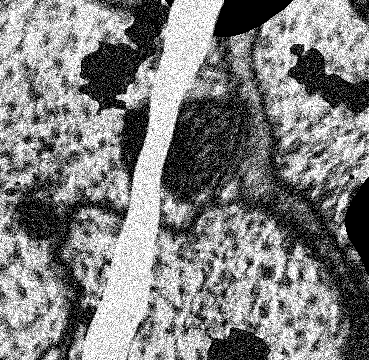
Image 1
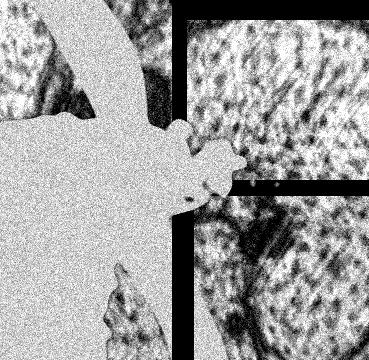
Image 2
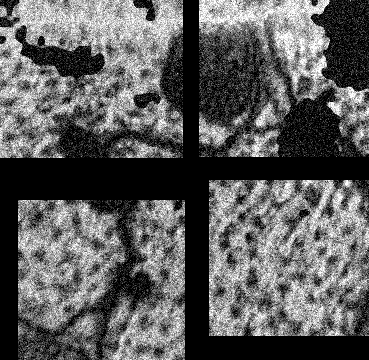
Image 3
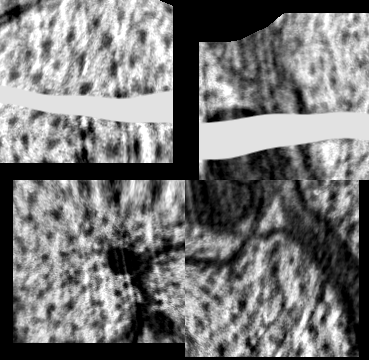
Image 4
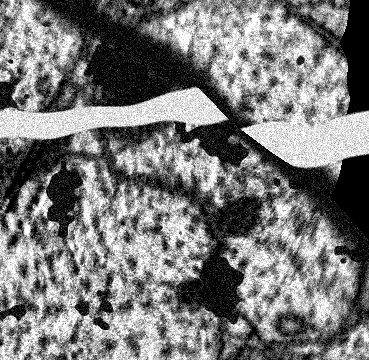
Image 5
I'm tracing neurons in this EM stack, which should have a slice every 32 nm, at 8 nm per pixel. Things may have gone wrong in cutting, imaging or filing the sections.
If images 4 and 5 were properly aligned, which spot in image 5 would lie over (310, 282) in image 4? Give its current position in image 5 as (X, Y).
(28, 194)

